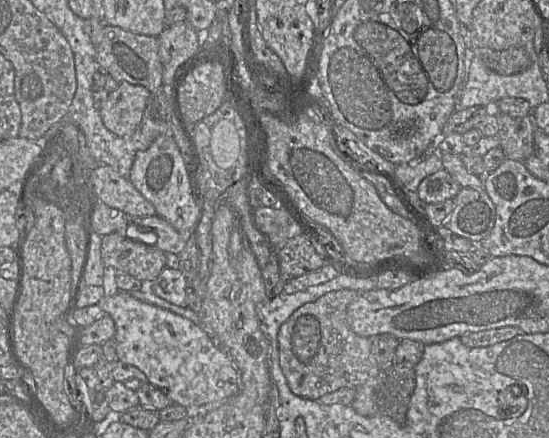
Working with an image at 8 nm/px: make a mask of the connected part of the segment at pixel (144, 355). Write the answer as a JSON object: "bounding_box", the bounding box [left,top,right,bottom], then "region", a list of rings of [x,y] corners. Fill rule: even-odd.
{"bounding_box":[97,291,239,411],"region":[[[120,291],[113,296],[104,296],[97,304],[103,311],[105,311],[115,323],[115,336],[114,341],[116,343],[116,353],[118,360],[137,367],[141,370],[147,377],[147,381],[154,385],[155,387],[163,390],[167,396],[170,398],[173,404],[182,405],[188,408],[190,411],[203,411],[204,408],[210,408],[216,403],[224,401],[228,398],[233,397],[239,391],[239,371],[236,368],[232,358],[225,351],[220,350],[214,345],[209,336],[204,332],[202,328],[193,323],[191,320],[175,314],[167,309],[158,307],[156,305],[148,304],[134,298],[130,293],[125,291]]]}

